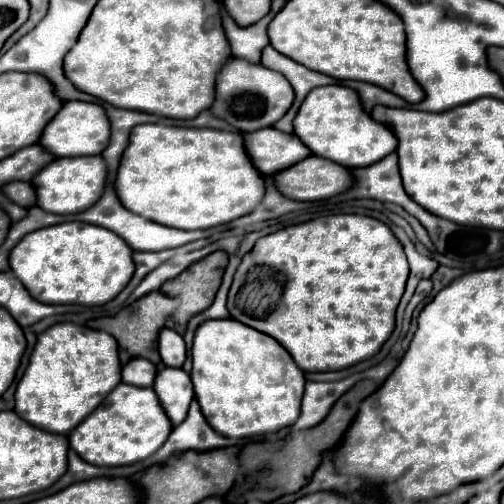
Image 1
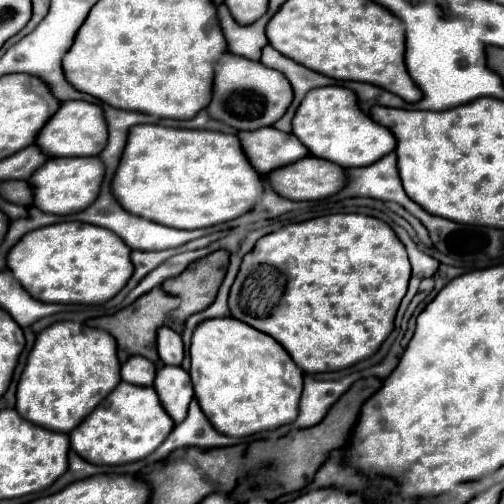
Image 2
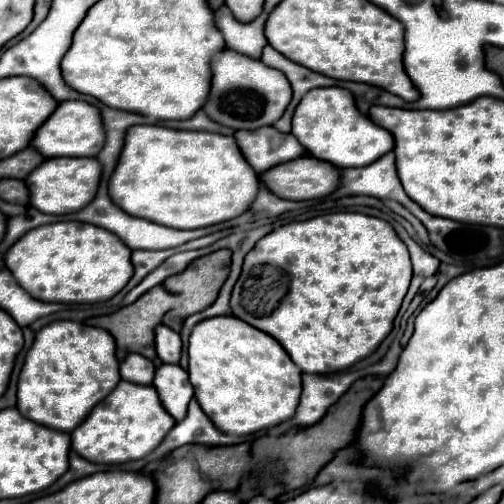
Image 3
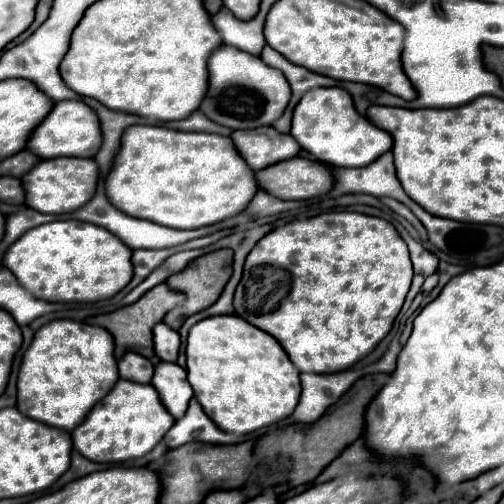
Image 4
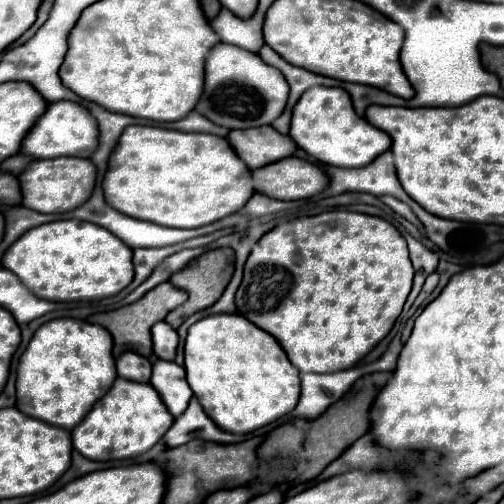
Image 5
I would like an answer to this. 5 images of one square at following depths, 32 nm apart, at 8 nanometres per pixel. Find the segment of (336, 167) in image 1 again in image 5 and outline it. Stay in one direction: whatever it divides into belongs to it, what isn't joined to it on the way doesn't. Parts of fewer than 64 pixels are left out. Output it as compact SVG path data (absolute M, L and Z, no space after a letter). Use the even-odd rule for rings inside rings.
M290 156L288 160L278 160L276 164L268 164L268 168L260 168L252 172L252 182L256 184L256 190L276 198L276 200L300 200L300 198L310 198L322 190L328 188L330 178L328 174L318 166L302 158Z

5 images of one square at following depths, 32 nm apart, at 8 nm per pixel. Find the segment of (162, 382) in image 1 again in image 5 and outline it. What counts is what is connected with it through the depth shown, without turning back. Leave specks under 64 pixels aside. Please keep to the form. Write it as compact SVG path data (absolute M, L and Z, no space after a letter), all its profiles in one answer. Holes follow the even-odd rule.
M166 360L154 362L150 384L158 390L162 402L174 418L184 414L192 398L192 388L186 382L186 370L182 366Z

